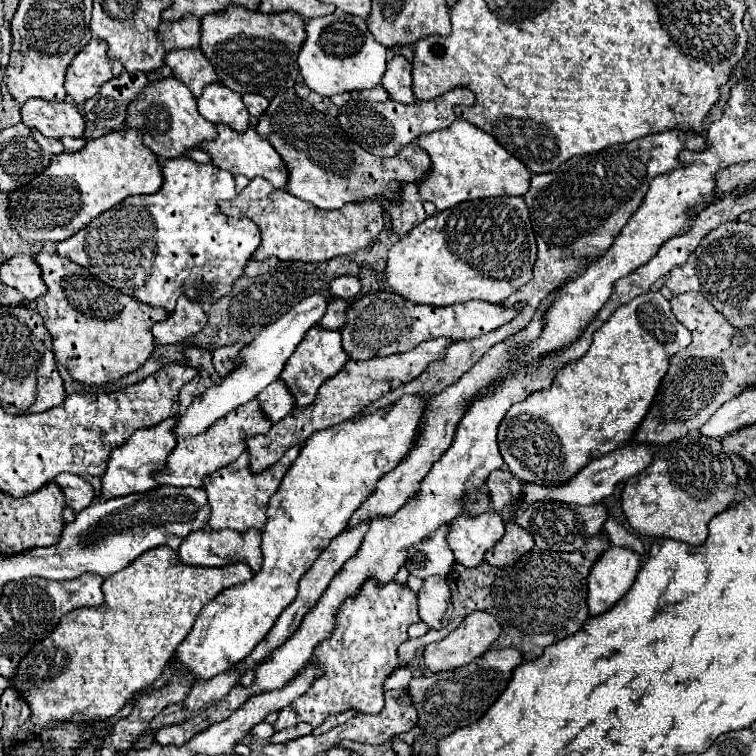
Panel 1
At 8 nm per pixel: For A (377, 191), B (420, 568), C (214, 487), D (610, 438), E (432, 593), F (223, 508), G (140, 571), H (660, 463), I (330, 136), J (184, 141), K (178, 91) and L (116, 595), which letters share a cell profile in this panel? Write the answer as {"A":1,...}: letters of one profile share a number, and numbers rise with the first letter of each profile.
{"A":1,"B":2,"C":3,"D":4,"E":5,"F":3,"G":6,"H":7,"I":1,"J":8,"K":8,"L":6}

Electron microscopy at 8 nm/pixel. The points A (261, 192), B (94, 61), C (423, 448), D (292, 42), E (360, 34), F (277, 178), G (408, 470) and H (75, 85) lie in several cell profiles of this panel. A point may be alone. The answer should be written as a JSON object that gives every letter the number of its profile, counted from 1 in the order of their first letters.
{"A":1,"B":2,"C":3,"D":4,"E":5,"F":6,"G":3,"H":2}

